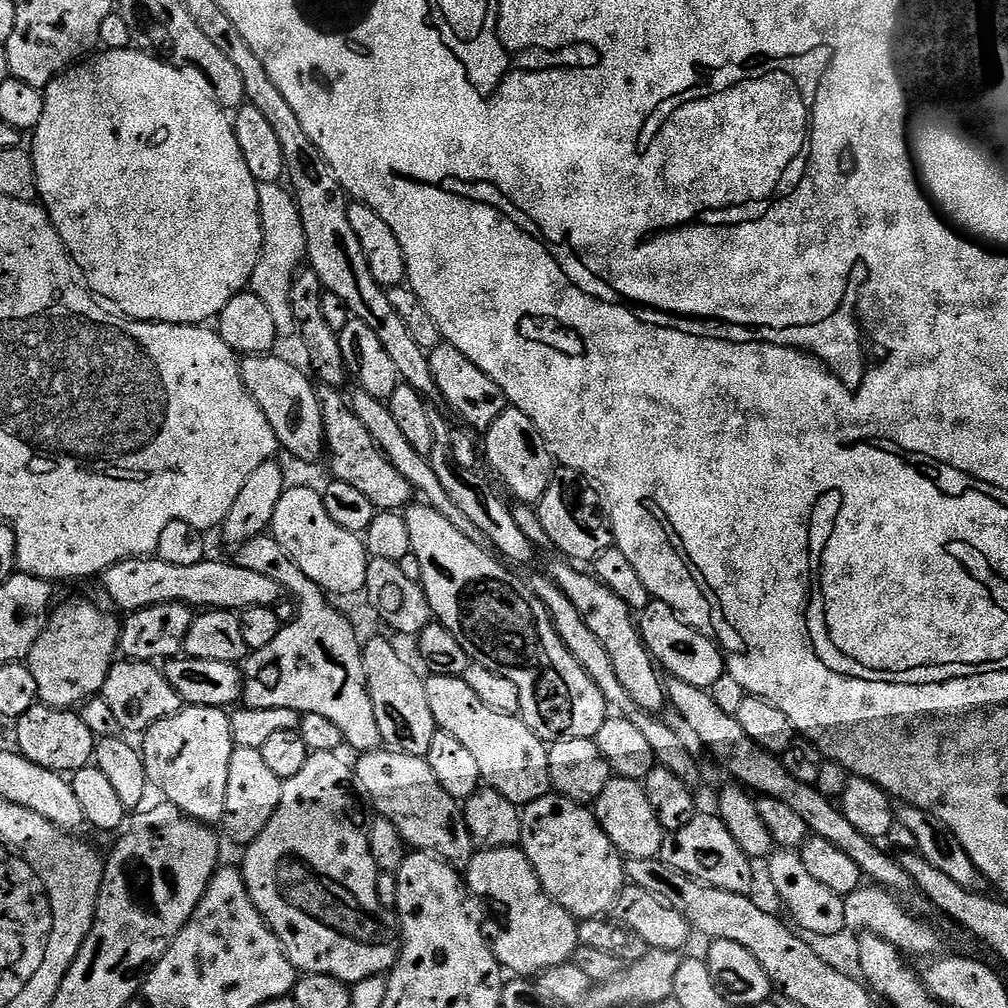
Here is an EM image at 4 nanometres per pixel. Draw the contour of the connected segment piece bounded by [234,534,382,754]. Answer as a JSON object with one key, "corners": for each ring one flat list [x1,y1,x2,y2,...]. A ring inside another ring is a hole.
{"corners":[[255,536,238,545,235,552,235,564,255,570,257,574,266,574,266,578,274,578,274,582,278,582,281,589,293,601,298,602,294,608,292,621,281,627,278,638,274,638,270,646,262,646,262,650,252,652,243,661,243,703,247,707,262,710,294,710,301,714,322,714,322,718,330,718,330,722,334,722,334,726,342,730,345,745,349,749,352,747,356,754,377,751,382,741,378,722,374,719,374,706,368,693,368,672,364,668,362,640,356,637,355,626,331,604,333,601,313,580,306,578,302,566,298,566,298,562,294,562,290,554,286,554,286,550,277,542,275,536]]}

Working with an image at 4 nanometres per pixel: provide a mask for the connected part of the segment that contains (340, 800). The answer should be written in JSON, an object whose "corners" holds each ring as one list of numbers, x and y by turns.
{"corners":[[334,752,311,753,306,766,302,766,302,770,298,770,298,774,294,774,294,778,284,781,282,802,278,802,278,810,274,814,274,818,270,818,266,830,262,830,262,834,258,834,258,838,253,844,247,845,245,852,248,853,244,856,242,871,254,906,260,911,262,918,268,924,268,929,278,938,278,942,282,942,284,953,296,968,297,973,326,974,330,978,338,978,343,984,351,986,362,982,362,978,367,976,384,976,391,972,396,960,400,957,400,925,395,911,384,908,382,902,378,902,380,872,370,854,370,842,368,841,370,816,364,813,365,805,362,803,361,797,355,791,351,792,351,788,354,788,354,768,351,763,347,764,342,757,343,755]]}

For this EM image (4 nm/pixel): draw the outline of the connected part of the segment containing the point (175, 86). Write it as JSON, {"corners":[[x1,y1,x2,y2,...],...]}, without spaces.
{"corners":[[135,47,104,50,101,53,101,56,93,55,69,67,55,76,47,88,43,89,42,122,38,122,31,137,32,146,30,145,39,203,48,213,54,230,58,230,58,238,62,238,75,271,77,268,84,275,83,283,93,297,101,301,109,300,113,304,111,307,117,313,125,314,127,319,146,320,150,324,200,326,205,322,215,321,226,302,230,302,230,298,251,285,248,283,252,276,257,275,256,263,264,245,258,210,258,184,254,174,250,174,250,169,246,166,246,158,242,158,242,150,238,147,238,138,234,138,229,113,216,103,203,83,195,84,188,77,191,75,187,71,167,60,157,60,155,56,149,56]]}

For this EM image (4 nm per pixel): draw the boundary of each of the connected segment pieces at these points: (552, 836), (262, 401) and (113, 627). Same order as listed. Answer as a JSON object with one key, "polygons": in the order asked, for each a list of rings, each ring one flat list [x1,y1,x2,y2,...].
{"polygons":[[[549,794,534,802,523,805,520,821,519,847,532,863,544,893,558,906,566,909,577,921,595,920,615,905,620,891,626,887,626,860,619,850,606,838,602,826,596,821,596,813,591,807,568,800,559,794]],[[276,355,243,357,240,360,240,377,254,402,258,402,262,414,266,414,266,422,274,426,277,445,283,451,285,448,296,460,316,460,326,452,324,415,317,385,303,367,300,369]],[[72,600,59,608,60,605,49,615,48,624,42,630,38,642,34,642,26,663,30,674,34,674,34,683,38,685,39,703,72,710,85,700,99,697,103,693,106,674,110,674,118,656,121,621,115,620,110,613,103,612,98,605,88,600]]]}

